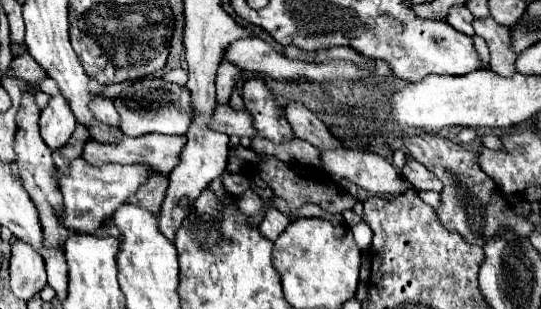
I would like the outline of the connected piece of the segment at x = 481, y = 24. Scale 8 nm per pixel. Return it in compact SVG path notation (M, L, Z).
M475 18L473 30L489 46L489 52L491 52L489 68L493 72L497 72L499 76L505 76L505 78L513 76L515 74L513 60L517 58L517 54L513 54L513 50L511 50L509 30L505 30L505 26L501 26L501 24L493 22L493 18Z

